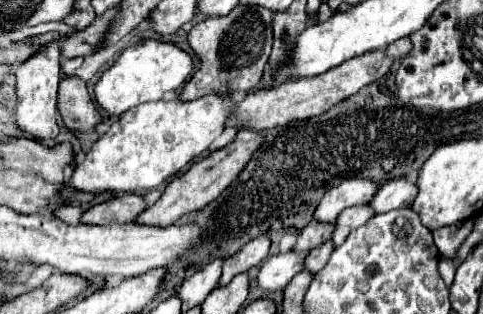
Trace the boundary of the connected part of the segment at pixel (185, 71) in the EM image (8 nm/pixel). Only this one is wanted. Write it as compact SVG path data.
M145 38L129 48L115 60L111 68L103 72L95 84L95 96L103 110L109 114L123 114L143 102L155 102L167 96L167 92L177 92L195 72L193 58L171 42L161 42L155 38Z

